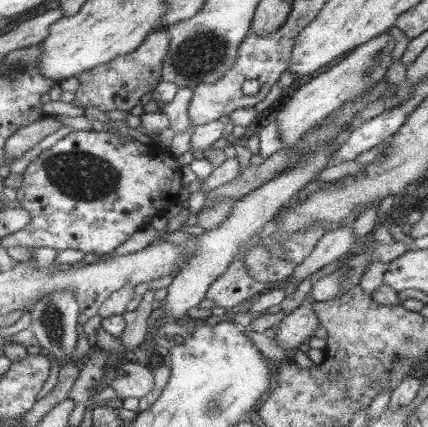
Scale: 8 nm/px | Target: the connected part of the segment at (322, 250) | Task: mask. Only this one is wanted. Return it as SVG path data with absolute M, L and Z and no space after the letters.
M338 226L338 228L327 232L325 237L317 243L313 253L305 261L302 261L302 264L294 270L287 281L281 284L285 295L292 295L295 289L304 280L308 280L312 274L324 269L330 262L350 252L353 244L355 244L355 237L351 226Z

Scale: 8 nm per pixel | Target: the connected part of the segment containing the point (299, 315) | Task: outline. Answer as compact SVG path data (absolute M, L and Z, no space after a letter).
M310 292L300 307L280 321L275 340L283 351L314 340L314 331L320 325L320 320L312 309L315 301Z

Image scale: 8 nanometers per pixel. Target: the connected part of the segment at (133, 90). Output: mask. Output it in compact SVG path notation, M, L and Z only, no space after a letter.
M166 30L152 32L146 40L134 51L122 54L94 69L76 74L80 82L78 90L74 93L74 106L85 109L86 106L96 106L102 112L133 109L146 92L153 91L162 76L162 61L170 50L170 34Z

